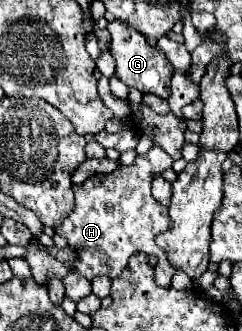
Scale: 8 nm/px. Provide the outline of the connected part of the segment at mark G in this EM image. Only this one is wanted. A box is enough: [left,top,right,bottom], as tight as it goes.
[107,20,173,98]

